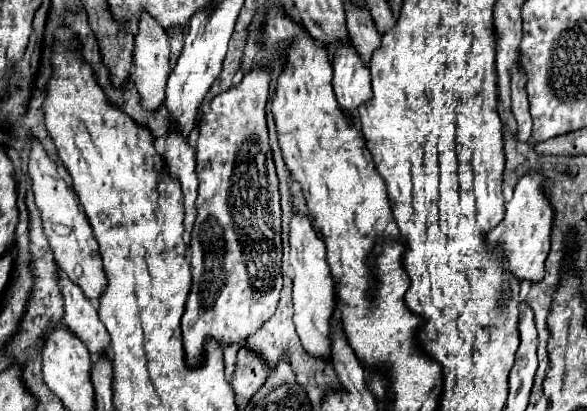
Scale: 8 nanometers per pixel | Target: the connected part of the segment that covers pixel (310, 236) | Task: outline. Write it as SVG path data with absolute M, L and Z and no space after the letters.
M292 210L290 218L290 266L294 268L294 324L302 346L312 356L330 358L330 318L336 306L334 302L334 282L330 268L326 264L326 246L318 232L314 230L308 216L300 210Z

